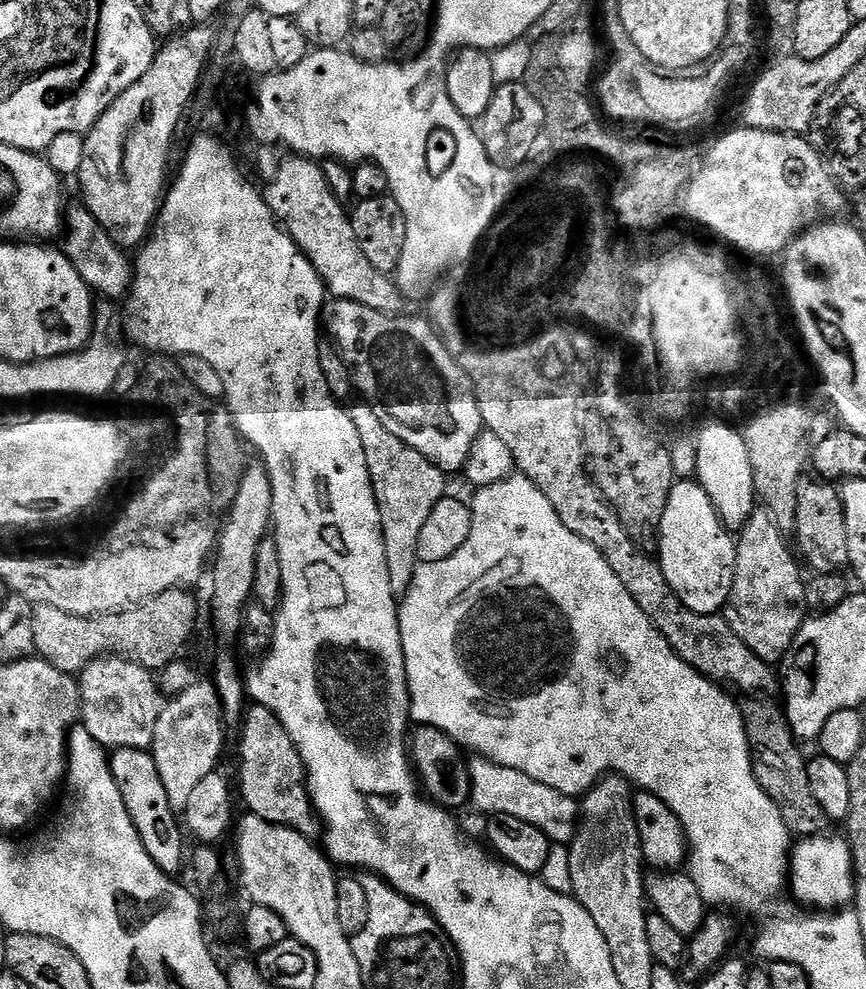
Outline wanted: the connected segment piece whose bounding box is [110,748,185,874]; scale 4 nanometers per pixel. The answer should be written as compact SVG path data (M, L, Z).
M117 748L111 753L110 759L114 782L118 782L118 790L122 790L126 810L130 810L130 818L138 830L138 838L142 838L142 846L146 846L146 854L154 858L161 872L176 874L180 868L180 859L184 856L185 833L182 828L180 833L176 825L178 814L170 806L170 798L166 798L166 786L162 786L162 774L158 774L158 766L151 751Z

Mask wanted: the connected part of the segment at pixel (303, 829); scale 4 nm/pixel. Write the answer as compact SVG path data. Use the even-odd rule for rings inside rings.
M252 706L245 711L242 717L242 723L239 725L238 731L240 731L240 792L238 788L238 796L244 799L244 804L248 807L247 811L251 815L262 818L266 822L271 824L277 824L278 826L286 826L287 828L294 829L295 832L300 832L303 836L309 838L315 837L315 832L318 832L318 817L313 809L312 801L308 794L308 786L306 783L306 773L304 771L304 760L298 754L298 750L294 746L294 742L290 738L290 734L282 726L282 722L275 716L268 708L261 708L259 706Z

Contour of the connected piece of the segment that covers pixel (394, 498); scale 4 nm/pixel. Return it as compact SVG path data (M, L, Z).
M367 402L351 405L352 421L358 429L362 450L366 450L366 466L370 470L370 482L378 502L382 518L382 538L386 546L386 570L390 570L390 586L397 594L407 592L412 584L418 563L418 534L430 510L444 499L445 473L434 462L430 462L418 450L406 446L402 438L394 438L386 426L382 426L378 414Z

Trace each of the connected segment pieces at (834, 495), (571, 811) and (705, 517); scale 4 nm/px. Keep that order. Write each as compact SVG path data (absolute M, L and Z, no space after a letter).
M819 478L801 479L798 486L798 514L796 515L795 547L800 547L799 555L804 555L803 563L813 569L813 573L843 573L849 567L850 546L846 538L846 514L840 497L840 489L835 483Z
M476 758L473 761L470 764L471 803L476 803L484 814L514 814L514 818L522 818L524 822L538 826L538 830L542 830L542 834L546 834L553 845L571 845L582 819L582 808L577 797L562 794L562 790L554 790L554 786L546 786L518 770L504 768L492 760Z
M691 479L683 480L672 485L672 493L662 514L658 537L658 549L660 548L658 561L666 574L666 582L670 582L674 594L678 594L678 598L687 608L698 614L714 616L728 603L736 569L736 540L733 533L724 527L720 515L714 510L706 490L700 483L693 482Z

